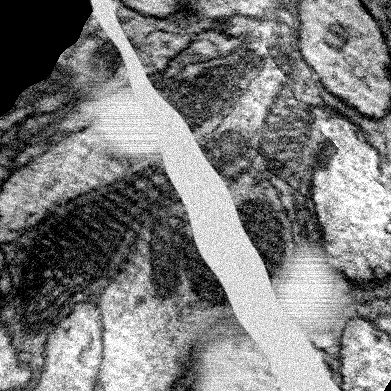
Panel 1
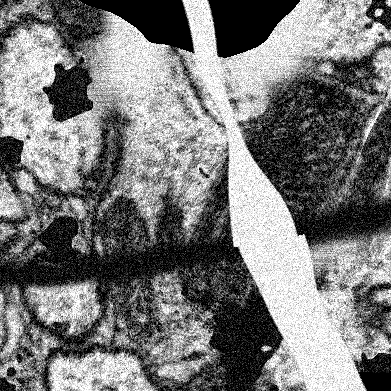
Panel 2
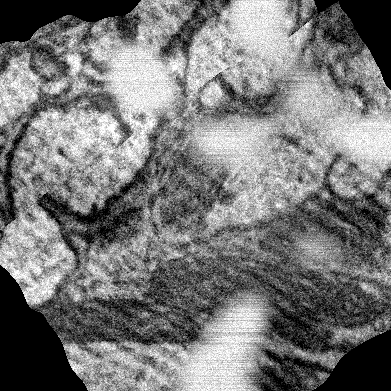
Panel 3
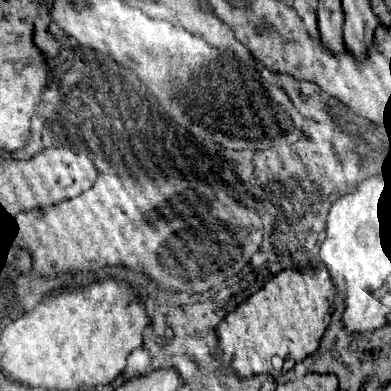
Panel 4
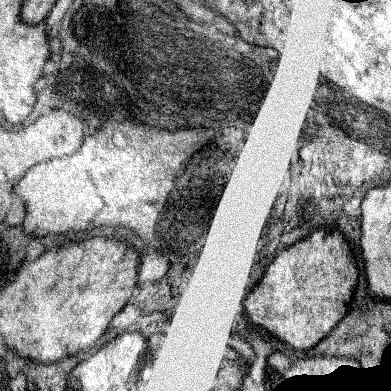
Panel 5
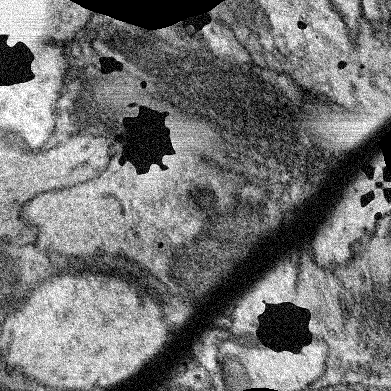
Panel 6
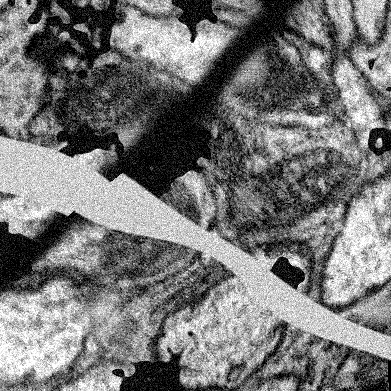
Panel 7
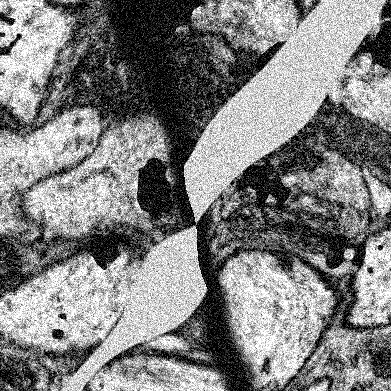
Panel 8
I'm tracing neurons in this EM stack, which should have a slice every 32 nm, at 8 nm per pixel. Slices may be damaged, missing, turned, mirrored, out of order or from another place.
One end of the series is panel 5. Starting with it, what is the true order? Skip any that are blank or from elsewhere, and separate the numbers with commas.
5, 3, 6, 8, 2, 4, 1, 7

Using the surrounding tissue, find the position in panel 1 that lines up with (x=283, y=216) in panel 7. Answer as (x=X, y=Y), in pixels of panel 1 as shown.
(x=303, y=140)

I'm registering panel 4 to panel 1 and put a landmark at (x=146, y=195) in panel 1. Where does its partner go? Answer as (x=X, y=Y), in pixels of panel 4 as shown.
(x=205, y=170)

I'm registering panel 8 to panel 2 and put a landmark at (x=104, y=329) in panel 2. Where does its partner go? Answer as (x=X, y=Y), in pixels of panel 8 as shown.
(x=329, y=273)

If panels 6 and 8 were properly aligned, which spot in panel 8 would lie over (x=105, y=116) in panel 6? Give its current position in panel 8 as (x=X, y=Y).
(x=115, y=70)

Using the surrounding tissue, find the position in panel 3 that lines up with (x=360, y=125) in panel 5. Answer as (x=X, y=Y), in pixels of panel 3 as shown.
(x=123, y=317)

